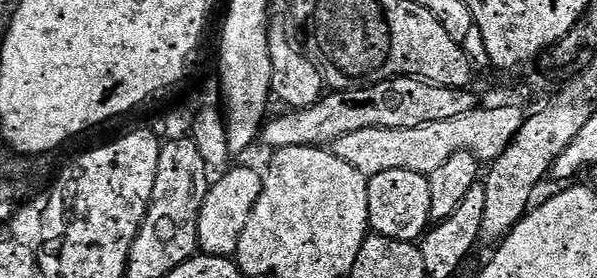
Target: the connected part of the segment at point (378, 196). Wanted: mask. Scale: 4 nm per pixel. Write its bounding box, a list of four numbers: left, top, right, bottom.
[367,169,431,243]

